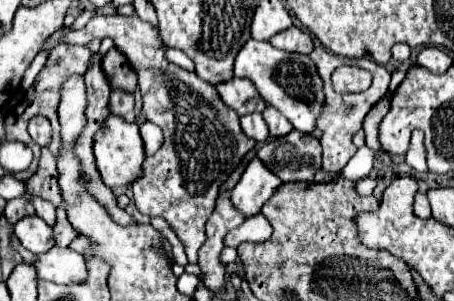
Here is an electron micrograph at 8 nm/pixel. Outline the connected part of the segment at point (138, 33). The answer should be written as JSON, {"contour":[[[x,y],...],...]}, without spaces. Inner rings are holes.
{"contour":[[[94,16],[84,28],[80,30],[70,30],[60,38],[64,44],[80,44],[86,46],[94,38],[112,38],[116,48],[128,56],[130,66],[138,74],[138,84],[142,88],[142,98],[144,98],[144,114],[150,122],[162,128],[164,132],[164,144],[162,148],[144,160],[144,178],[132,184],[134,190],[134,202],[136,208],[148,216],[162,216],[170,228],[176,232],[180,238],[184,252],[188,256],[188,262],[196,264],[198,262],[198,248],[204,244],[206,234],[204,234],[204,224],[210,218],[216,198],[220,192],[220,186],[228,180],[228,176],[234,172],[234,168],[242,162],[248,150],[256,146],[256,140],[246,138],[246,134],[240,128],[238,114],[224,106],[222,98],[218,96],[218,90],[198,78],[194,72],[188,72],[176,64],[170,64],[164,54],[162,54],[162,44],[160,44],[160,32],[152,28],[148,22],[140,20],[138,16]]]}

